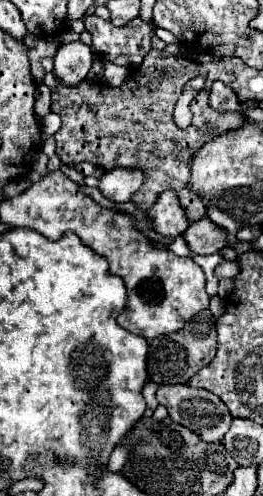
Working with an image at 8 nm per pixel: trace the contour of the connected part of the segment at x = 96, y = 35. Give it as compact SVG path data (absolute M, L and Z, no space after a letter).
M97 16L85 18L85 28L93 36L93 48L100 54L119 66L139 66L147 52L151 50L153 24L143 22L141 18L131 20L129 24L115 28L107 20Z

